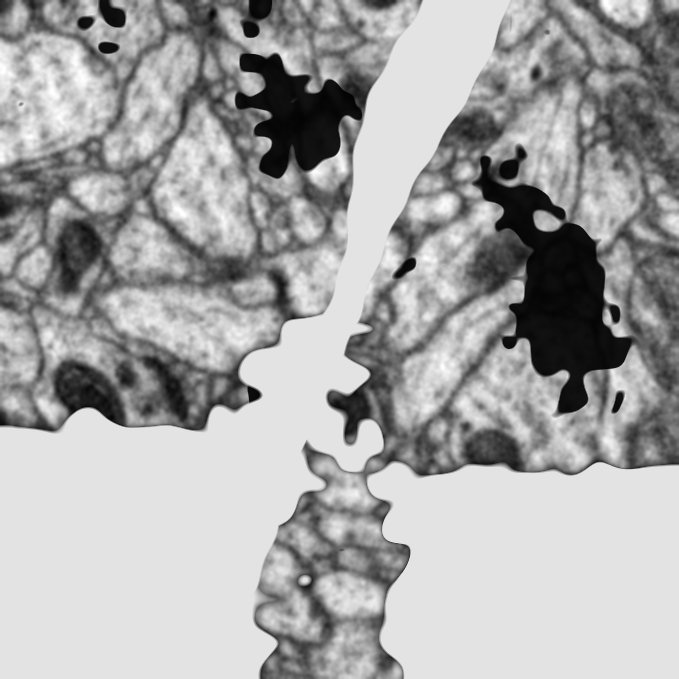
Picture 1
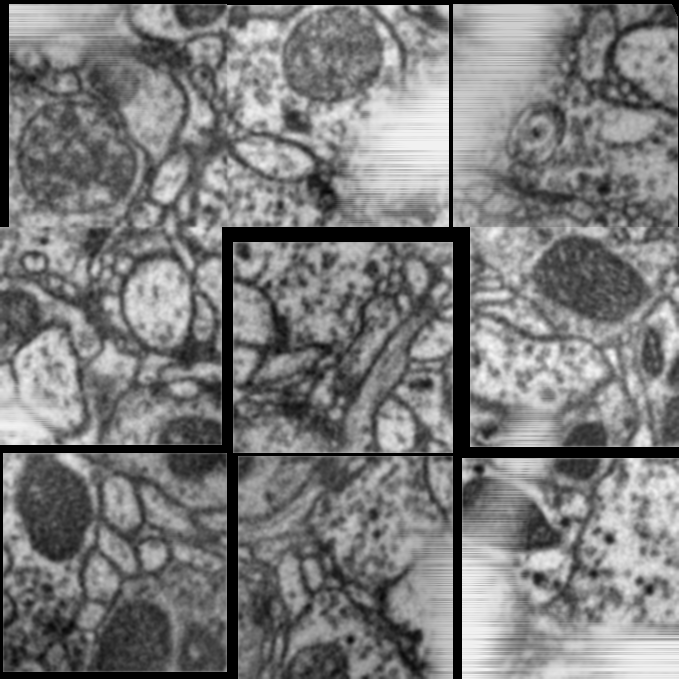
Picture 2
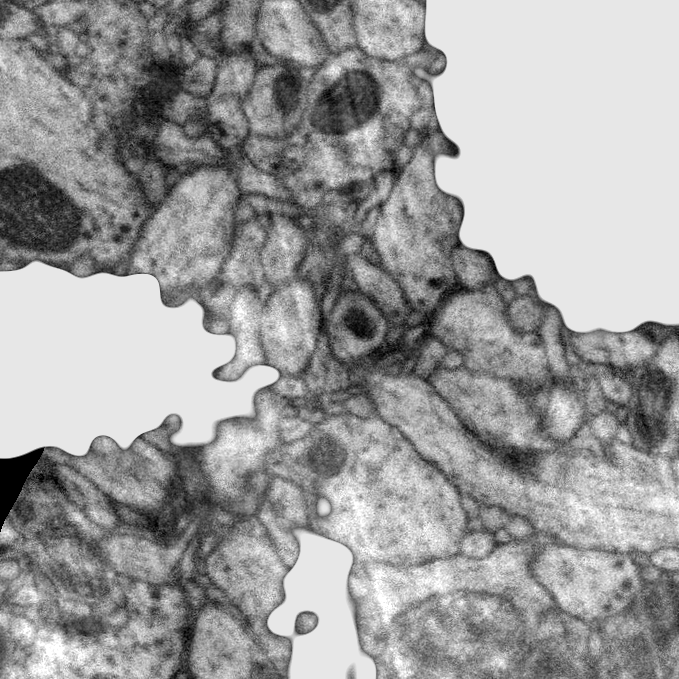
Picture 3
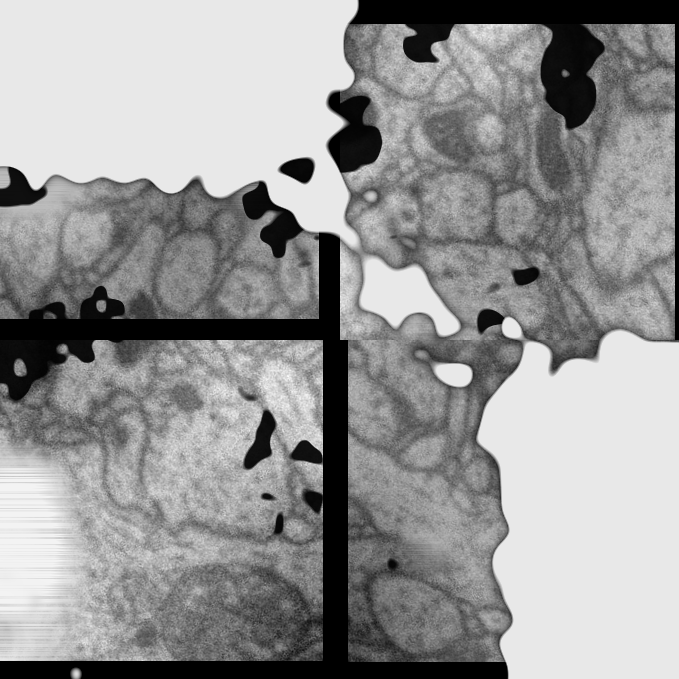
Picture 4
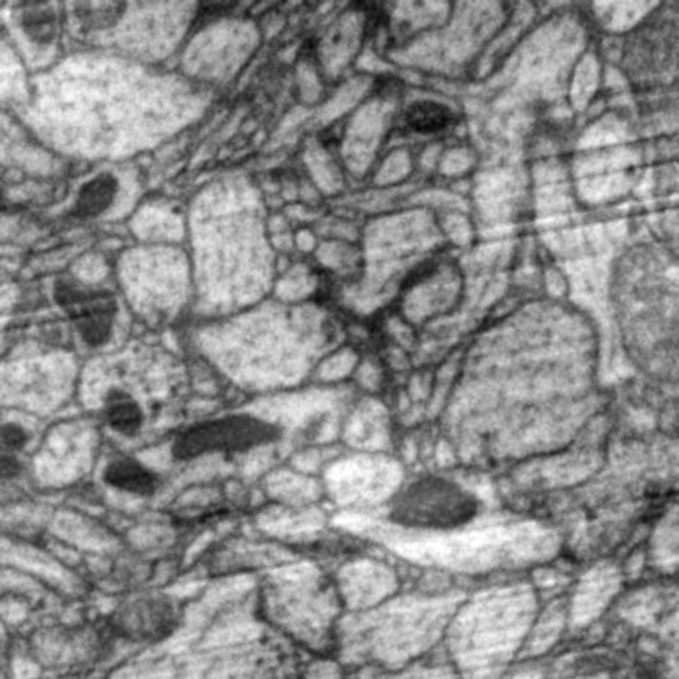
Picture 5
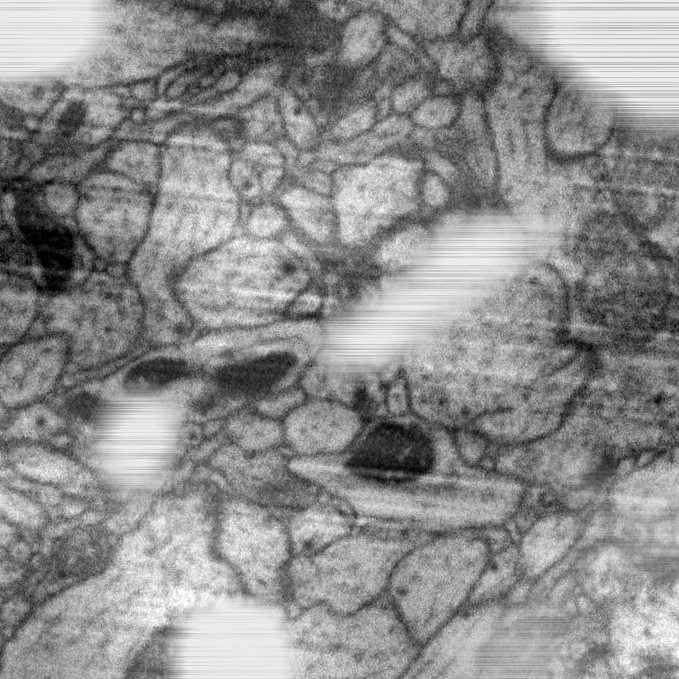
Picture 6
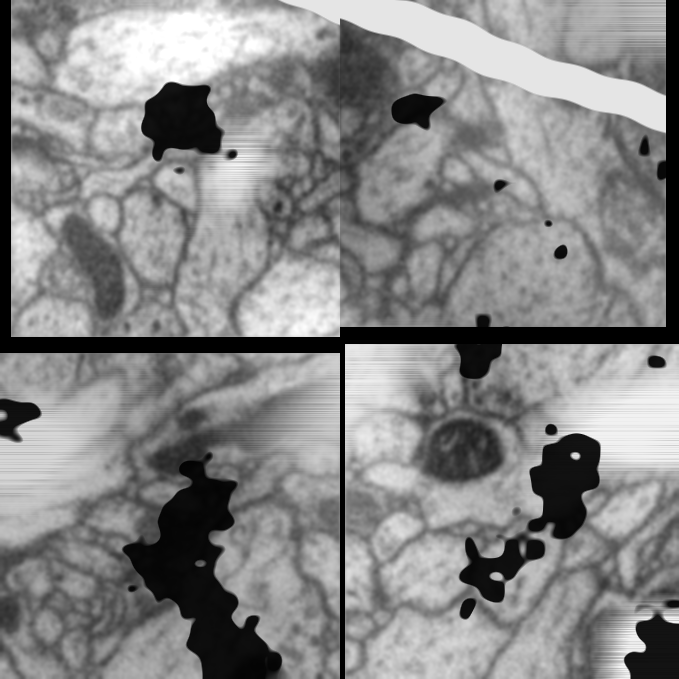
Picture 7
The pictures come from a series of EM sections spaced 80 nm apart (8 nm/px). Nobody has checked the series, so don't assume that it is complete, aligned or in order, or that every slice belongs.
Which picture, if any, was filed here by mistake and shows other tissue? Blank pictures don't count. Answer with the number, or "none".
2

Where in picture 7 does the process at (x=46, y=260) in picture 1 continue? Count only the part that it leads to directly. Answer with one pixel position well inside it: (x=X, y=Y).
(x=105, y=211)

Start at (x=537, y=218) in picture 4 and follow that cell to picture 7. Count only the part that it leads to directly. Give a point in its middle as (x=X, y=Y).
(x=179, y=183)

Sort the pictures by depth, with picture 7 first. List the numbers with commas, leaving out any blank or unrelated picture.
7, 6, 5, 4, 3, 1

